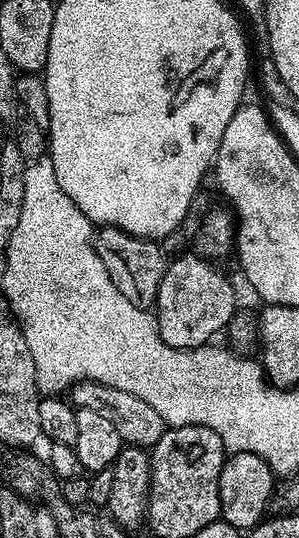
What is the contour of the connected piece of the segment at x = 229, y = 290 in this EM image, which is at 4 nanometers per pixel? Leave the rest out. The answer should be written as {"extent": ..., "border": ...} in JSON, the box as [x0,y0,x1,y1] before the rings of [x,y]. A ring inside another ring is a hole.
{"extent":[153,254,235,348],"border":[[[195,254],[182,256],[168,263],[165,278],[161,278],[161,290],[153,305],[155,321],[159,324],[159,336],[169,346],[201,348],[214,341],[211,339],[235,318],[235,288],[219,269],[222,267]]]}

